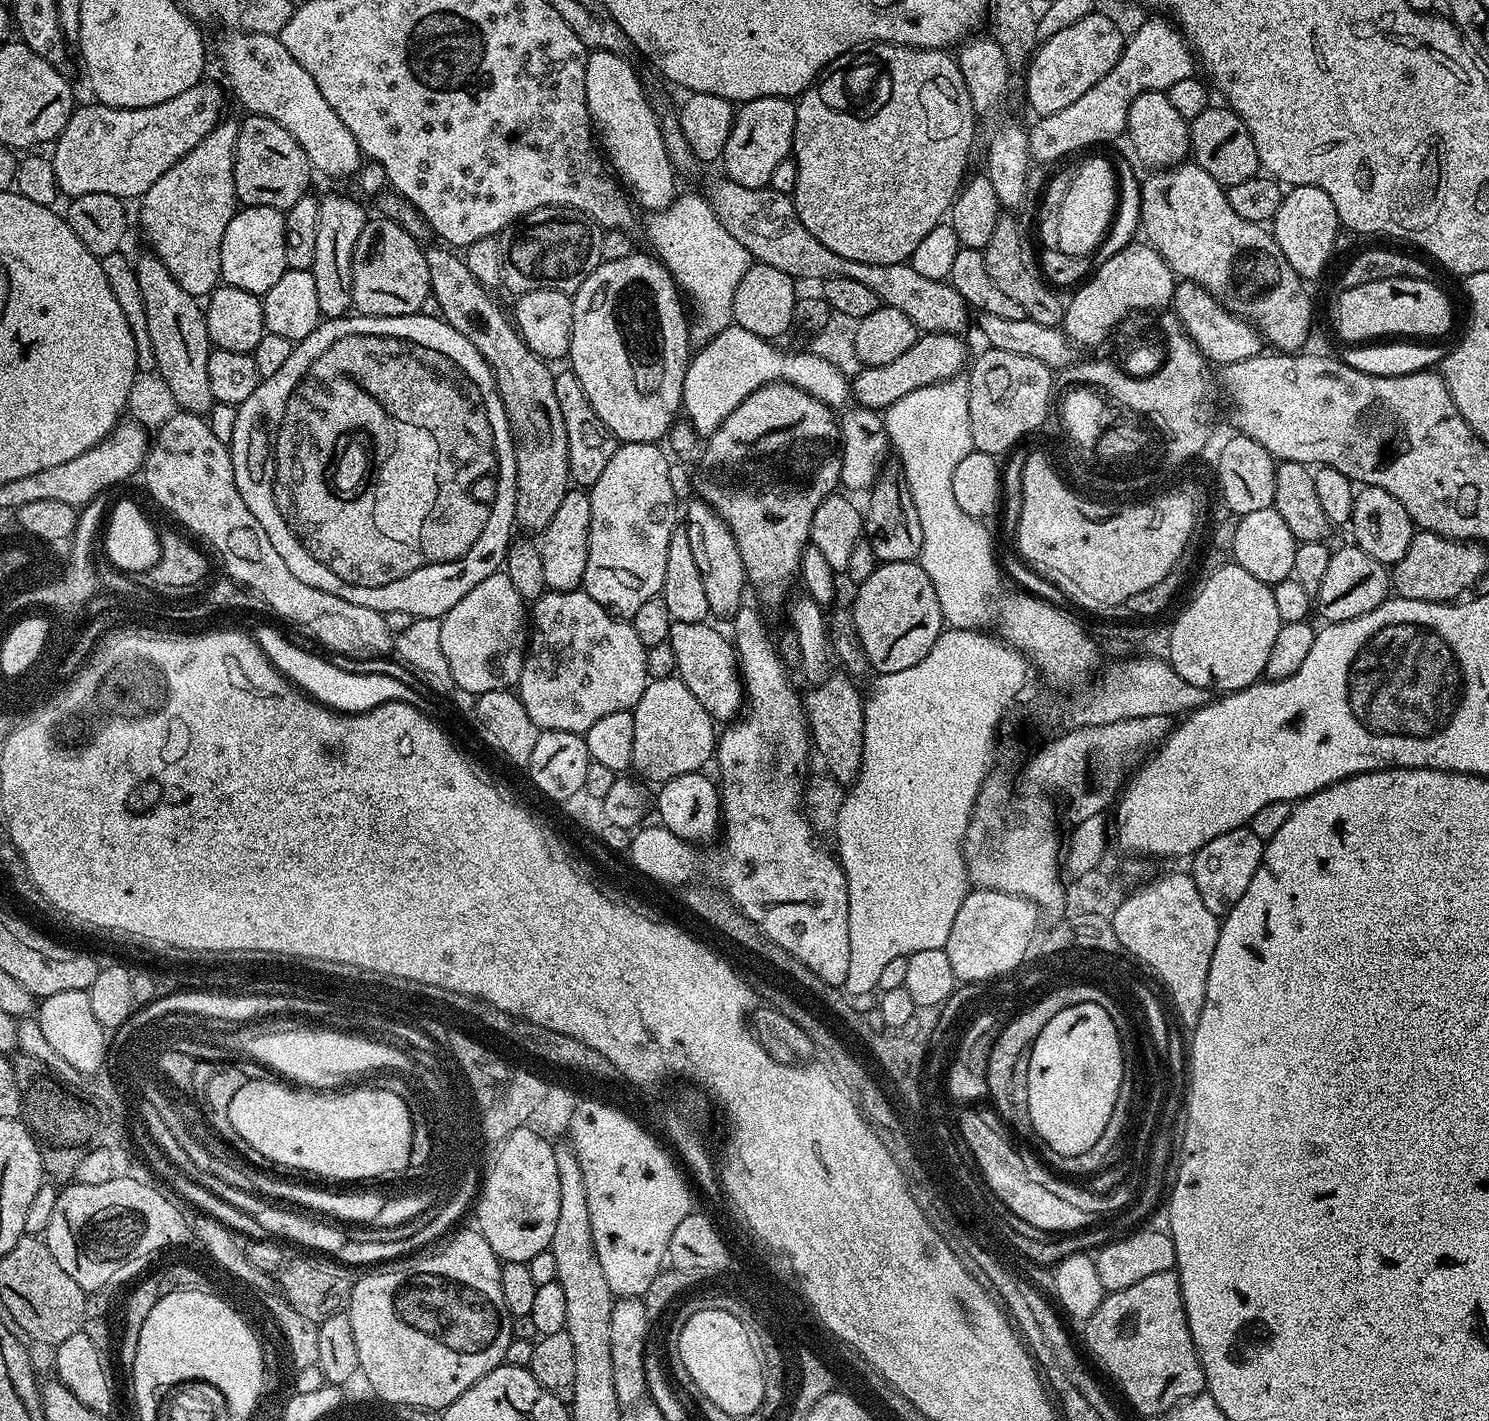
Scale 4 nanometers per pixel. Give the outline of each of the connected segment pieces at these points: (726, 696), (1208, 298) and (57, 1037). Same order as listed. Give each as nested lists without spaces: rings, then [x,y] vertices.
[[[675,622],[672,625],[672,635],[670,643],[674,650],[674,658],[676,659],[675,675],[680,677],[680,681],[687,686],[690,694],[694,694],[694,698],[698,698],[698,702],[702,702],[702,706],[706,706],[706,710],[712,715],[713,721],[728,722],[739,713],[744,703],[744,682],[740,679],[740,665],[736,658],[736,649],[733,641],[728,640],[716,628],[711,628],[711,623],[701,622]]]
[[[1180,280],[1172,295],[1170,308],[1185,332],[1195,342],[1196,349],[1213,365],[1233,364],[1261,355],[1261,333],[1247,320],[1221,306],[1202,286],[1189,280]]]
[[[62,990],[62,994],[43,997],[38,1004],[38,1019],[42,1026],[42,1038],[46,1038],[46,1042],[50,1042],[50,1047],[60,1057],[66,1058],[66,1062],[70,1062],[74,1070],[91,1074],[105,1067],[104,1059],[108,1056],[108,1040],[104,1037],[107,1036],[106,1029],[102,1022],[98,1022],[87,992]]]

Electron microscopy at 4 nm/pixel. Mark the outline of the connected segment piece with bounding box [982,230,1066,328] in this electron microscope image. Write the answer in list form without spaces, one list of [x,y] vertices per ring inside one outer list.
[[[994,230],[990,242],[984,247],[984,261],[986,271],[990,278],[994,278],[994,286],[1003,290],[1018,306],[1022,306],[1025,317],[1034,322],[1042,322],[1042,326],[1055,328],[1064,323],[1065,301],[1059,300],[1057,293],[1053,291],[1047,280],[1040,274],[1040,265],[1035,253],[1028,250],[1030,236],[1025,231],[1020,238],[1016,236],[1002,236],[1002,230]]]

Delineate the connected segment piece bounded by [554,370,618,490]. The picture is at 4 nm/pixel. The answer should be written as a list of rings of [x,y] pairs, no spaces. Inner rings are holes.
[[[570,370],[557,371],[554,375],[554,394],[558,397],[558,406],[562,410],[562,422],[566,422],[566,442],[568,443],[568,474],[571,483],[580,490],[591,490],[594,482],[606,470],[610,458],[614,458],[618,441],[612,431],[598,418],[582,382]]]

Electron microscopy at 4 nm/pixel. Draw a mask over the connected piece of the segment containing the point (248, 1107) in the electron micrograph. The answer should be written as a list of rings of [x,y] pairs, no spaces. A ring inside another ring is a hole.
[[[249,1079],[242,1090],[234,1094],[228,1117],[234,1130],[238,1130],[240,1138],[277,1166],[284,1167],[285,1164],[288,1168],[313,1172],[328,1180],[372,1180],[375,1176],[392,1176],[412,1164],[413,1116],[406,1102],[391,1087],[356,1088],[353,1092],[301,1090],[279,1079],[271,1079]]]

